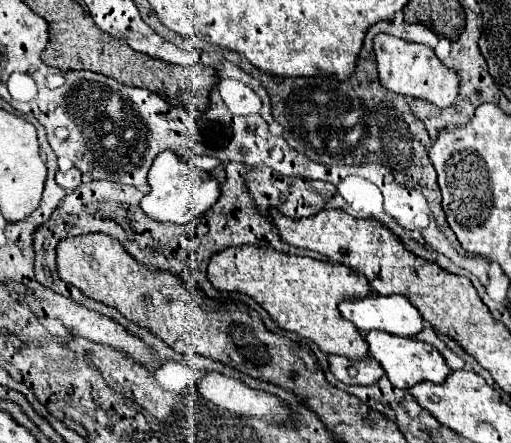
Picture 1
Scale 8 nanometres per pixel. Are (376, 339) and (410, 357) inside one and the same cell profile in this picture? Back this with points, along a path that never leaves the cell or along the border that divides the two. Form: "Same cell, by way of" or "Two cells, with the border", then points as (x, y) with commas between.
Same cell, by way of (393, 348)

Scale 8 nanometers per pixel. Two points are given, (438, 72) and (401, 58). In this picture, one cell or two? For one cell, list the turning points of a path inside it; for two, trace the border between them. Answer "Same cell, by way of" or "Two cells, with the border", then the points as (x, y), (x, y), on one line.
Same cell, by way of (401, 64)

